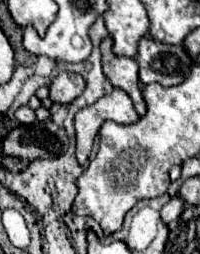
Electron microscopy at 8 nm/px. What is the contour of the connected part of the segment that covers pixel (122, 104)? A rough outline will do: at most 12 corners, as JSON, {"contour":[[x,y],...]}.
{"contour":[[115,87],[77,111],[77,161],[87,161],[107,119],[139,119],[129,95]]}

